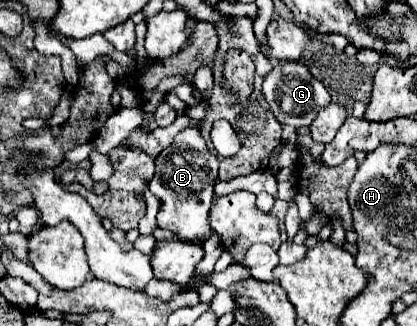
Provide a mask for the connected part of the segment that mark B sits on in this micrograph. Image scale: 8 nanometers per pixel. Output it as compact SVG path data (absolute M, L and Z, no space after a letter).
M186 127L174 137L174 143L164 149L156 159L154 179L150 179L150 191L160 199L158 227L172 231L186 243L204 243L212 237L208 213L214 201L214 183L218 179L218 159L206 149L206 141L196 127Z

